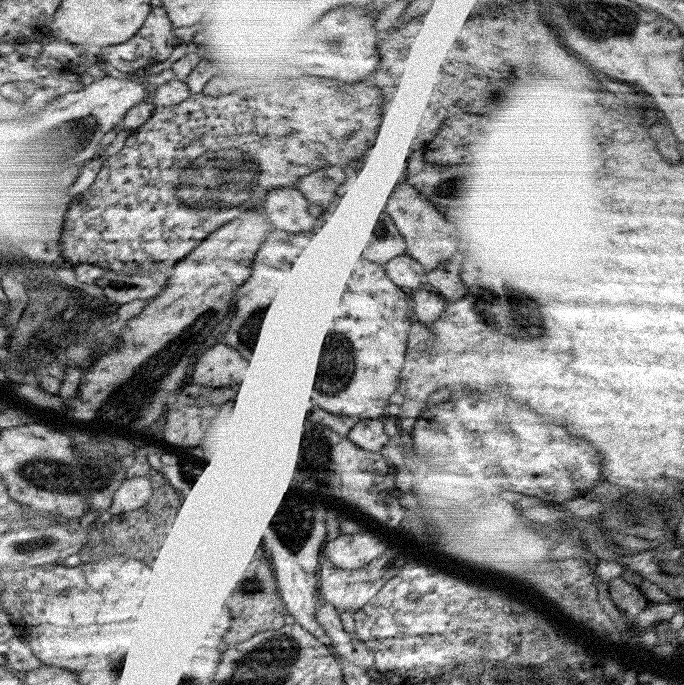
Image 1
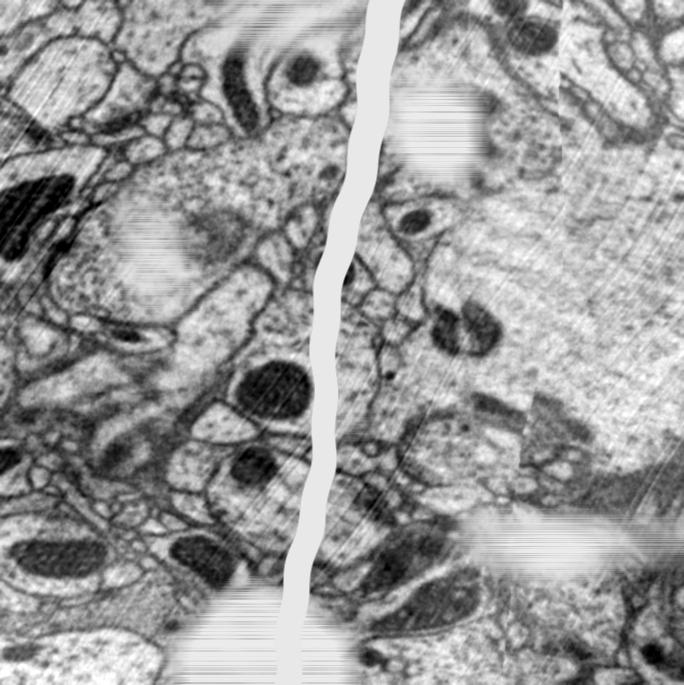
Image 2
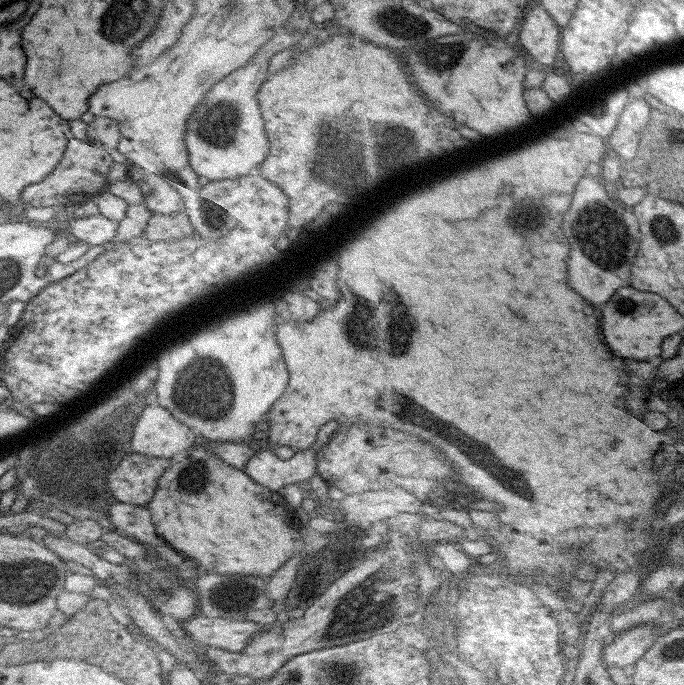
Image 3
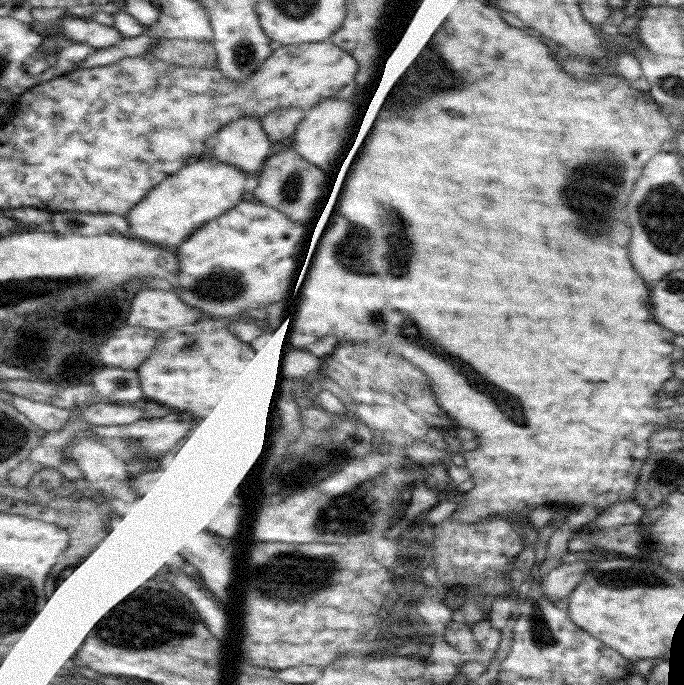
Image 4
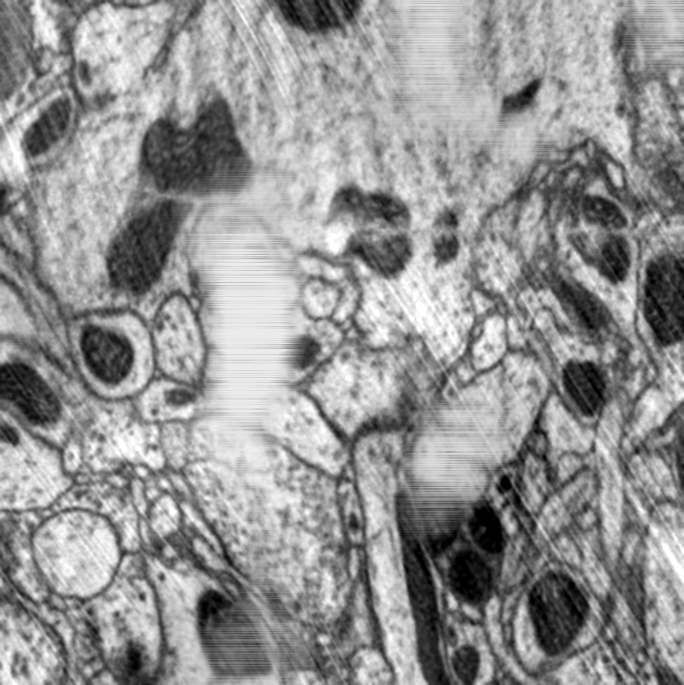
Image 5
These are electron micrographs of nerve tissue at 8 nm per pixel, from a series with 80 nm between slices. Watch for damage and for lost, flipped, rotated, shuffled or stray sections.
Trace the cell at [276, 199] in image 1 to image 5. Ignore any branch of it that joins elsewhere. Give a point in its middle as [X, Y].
[164, 401]

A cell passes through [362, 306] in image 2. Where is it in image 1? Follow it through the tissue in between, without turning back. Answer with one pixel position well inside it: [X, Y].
[405, 273]

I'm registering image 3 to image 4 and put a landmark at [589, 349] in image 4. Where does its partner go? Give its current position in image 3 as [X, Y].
[593, 412]

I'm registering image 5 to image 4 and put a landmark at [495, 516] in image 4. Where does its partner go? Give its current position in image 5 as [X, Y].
[621, 112]

